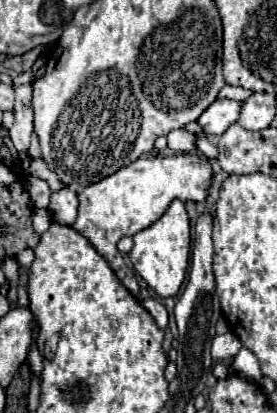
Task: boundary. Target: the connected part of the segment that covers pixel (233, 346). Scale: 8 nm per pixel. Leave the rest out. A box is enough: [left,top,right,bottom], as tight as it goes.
[212,332,242,362]

